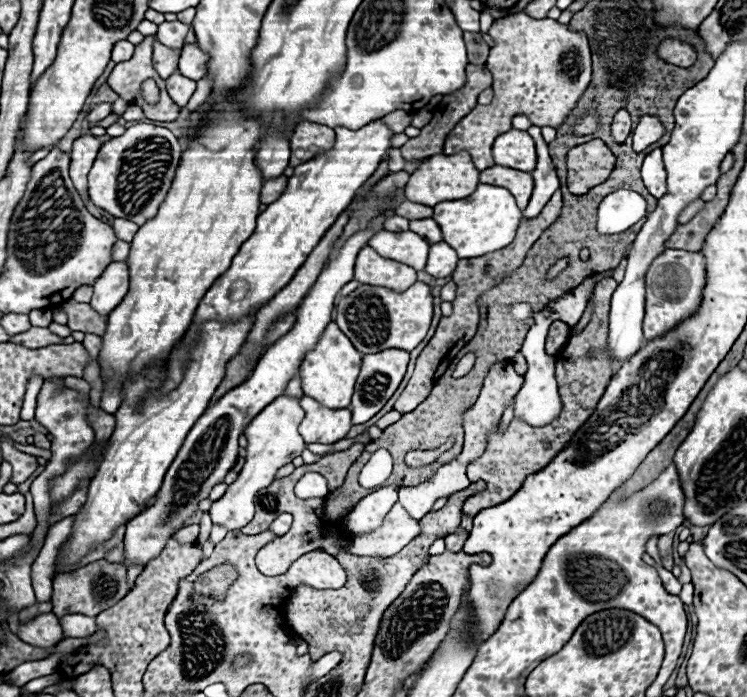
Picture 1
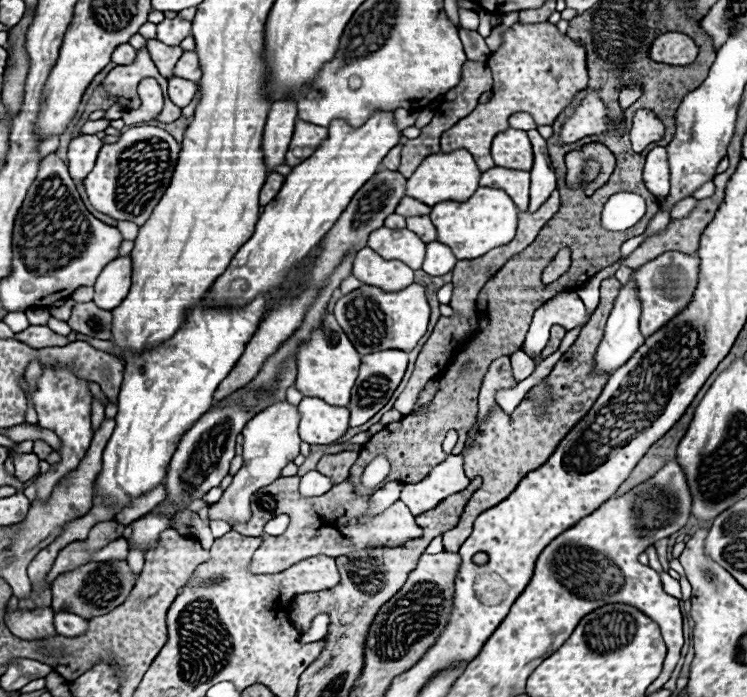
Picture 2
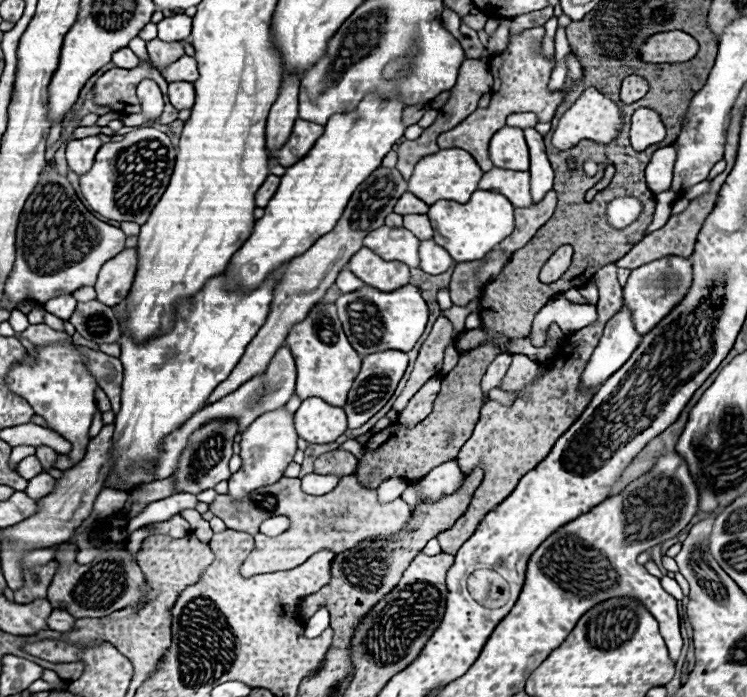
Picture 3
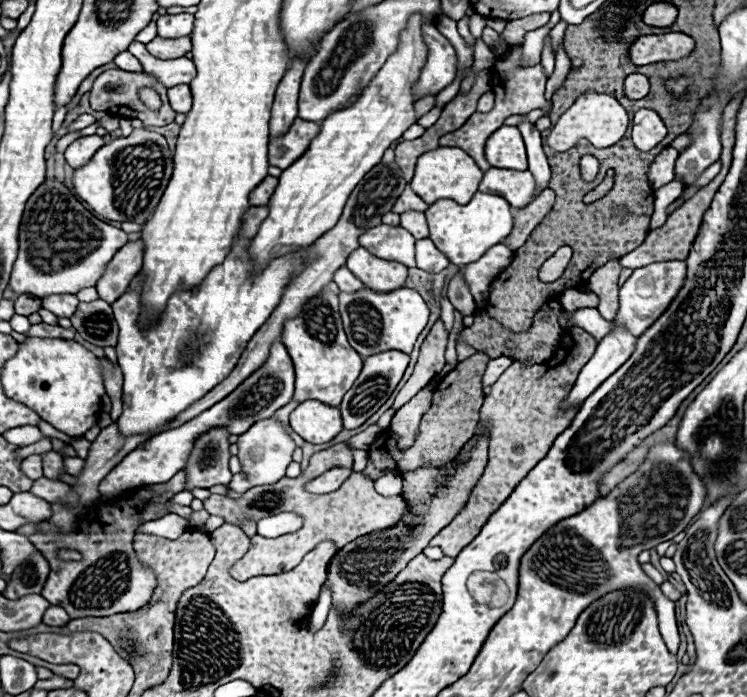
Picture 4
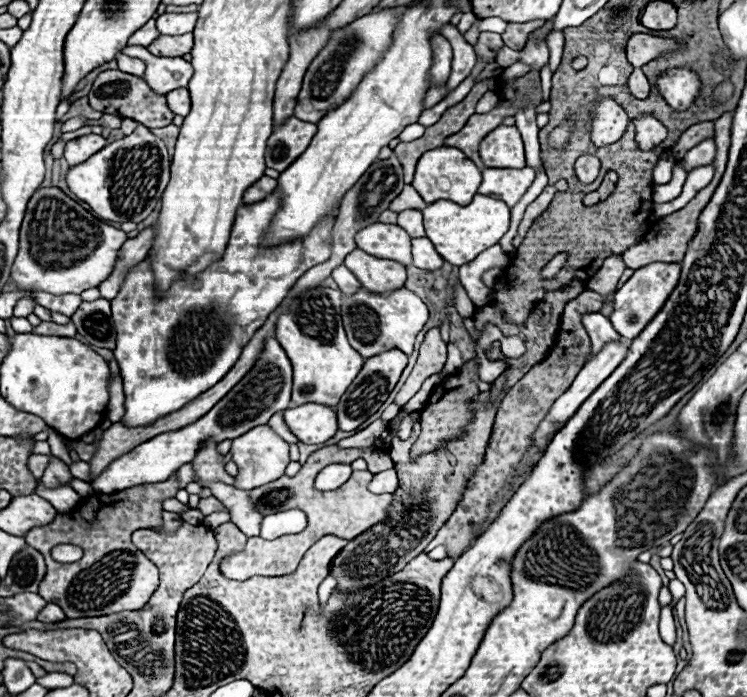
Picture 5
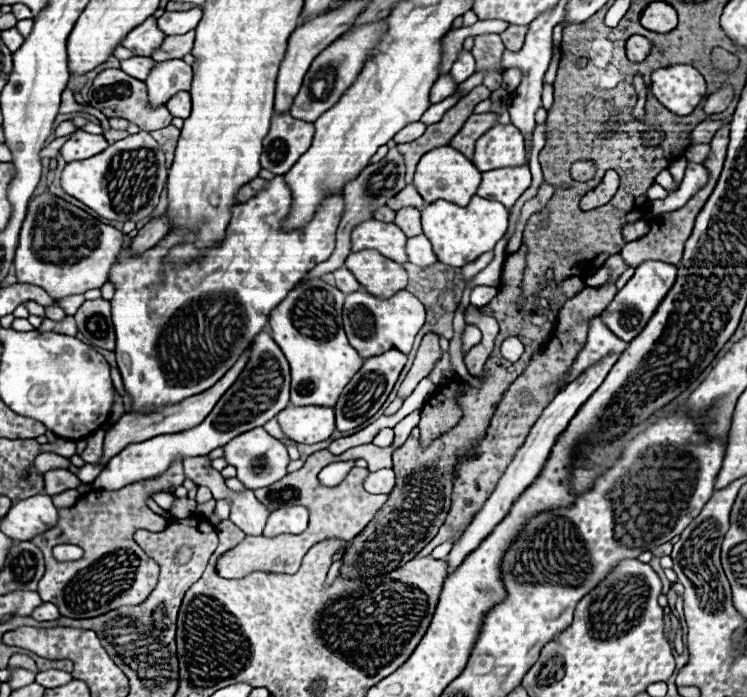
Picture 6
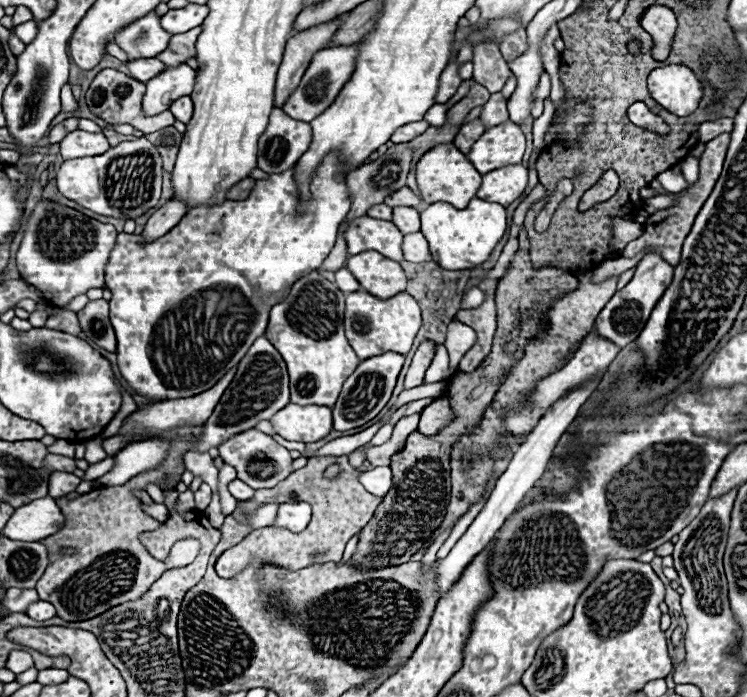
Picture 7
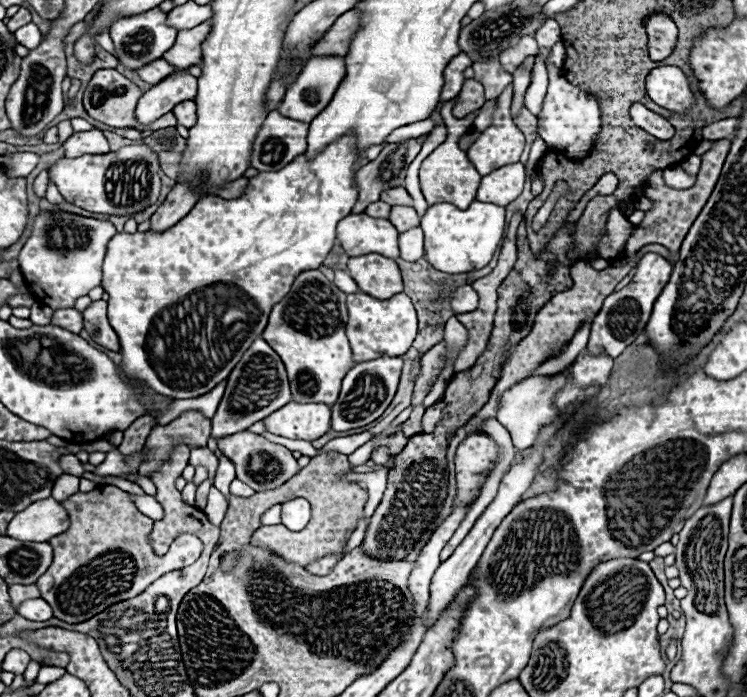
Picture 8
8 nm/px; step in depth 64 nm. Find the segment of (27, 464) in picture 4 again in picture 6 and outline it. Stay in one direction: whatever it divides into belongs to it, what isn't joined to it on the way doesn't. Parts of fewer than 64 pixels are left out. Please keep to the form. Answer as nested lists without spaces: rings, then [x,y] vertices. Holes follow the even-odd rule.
[[[44,452],[44,454],[40,454],[38,460],[36,460],[36,468],[38,468],[40,472],[48,472],[48,470],[56,470],[56,468],[68,470],[68,468],[70,468],[70,460],[64,458],[64,456],[52,454],[52,452]]]

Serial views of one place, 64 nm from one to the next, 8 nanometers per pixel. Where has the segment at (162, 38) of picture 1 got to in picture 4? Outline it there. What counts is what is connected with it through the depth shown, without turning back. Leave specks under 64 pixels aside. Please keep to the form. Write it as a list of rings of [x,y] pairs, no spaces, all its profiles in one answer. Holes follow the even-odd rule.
[[[164,14],[156,22],[158,22],[158,36],[162,36],[162,38],[190,36],[192,28],[194,28],[192,14]]]

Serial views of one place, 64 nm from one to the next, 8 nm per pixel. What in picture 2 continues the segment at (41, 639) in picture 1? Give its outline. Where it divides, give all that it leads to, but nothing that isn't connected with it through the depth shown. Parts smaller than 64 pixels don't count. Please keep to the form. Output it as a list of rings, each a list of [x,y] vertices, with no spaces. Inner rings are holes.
[[[46,606],[34,608],[34,610],[18,608],[14,612],[6,608],[6,614],[4,614],[8,630],[22,640],[40,640],[40,638],[56,634],[52,618],[54,618],[54,610]]]

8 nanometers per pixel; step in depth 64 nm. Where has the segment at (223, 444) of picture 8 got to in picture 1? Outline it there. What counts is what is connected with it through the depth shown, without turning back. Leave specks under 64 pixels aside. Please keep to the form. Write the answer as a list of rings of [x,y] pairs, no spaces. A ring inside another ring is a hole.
[[[278,396],[274,402],[270,402],[244,430],[244,436],[248,440],[246,446],[246,464],[240,470],[238,478],[226,488],[224,496],[216,500],[210,508],[210,516],[214,524],[222,524],[228,530],[240,530],[250,522],[254,516],[254,494],[274,482],[276,472],[292,462],[296,456],[300,456],[304,448],[304,440],[298,434],[298,424],[302,422],[304,414],[298,404],[298,400],[288,396]]]

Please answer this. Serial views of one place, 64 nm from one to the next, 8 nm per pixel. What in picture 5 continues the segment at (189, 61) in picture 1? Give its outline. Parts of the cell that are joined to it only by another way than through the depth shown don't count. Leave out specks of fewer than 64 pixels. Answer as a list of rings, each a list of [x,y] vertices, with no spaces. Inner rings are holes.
[[[126,46],[120,54],[142,58],[146,62],[146,74],[148,74],[148,86],[154,94],[166,96],[172,90],[188,88],[188,82],[192,78],[192,66],[184,58],[156,58],[142,46]]]

